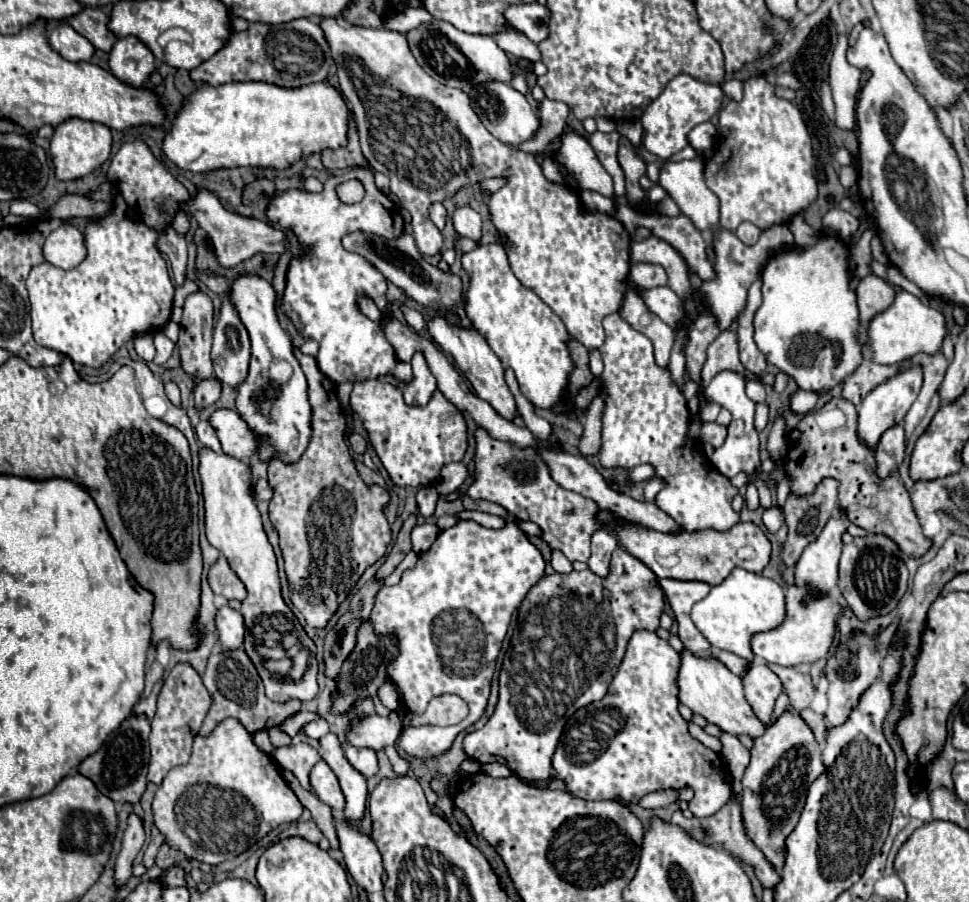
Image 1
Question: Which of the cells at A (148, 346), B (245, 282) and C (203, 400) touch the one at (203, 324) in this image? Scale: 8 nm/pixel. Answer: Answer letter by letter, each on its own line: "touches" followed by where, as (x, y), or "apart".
A: apart
B: apart
C: touches (205, 378)

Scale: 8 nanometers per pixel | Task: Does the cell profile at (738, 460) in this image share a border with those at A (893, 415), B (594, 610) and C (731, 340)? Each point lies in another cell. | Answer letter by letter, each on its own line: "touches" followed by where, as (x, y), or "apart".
A: apart
B: apart
C: touches (726, 370)

